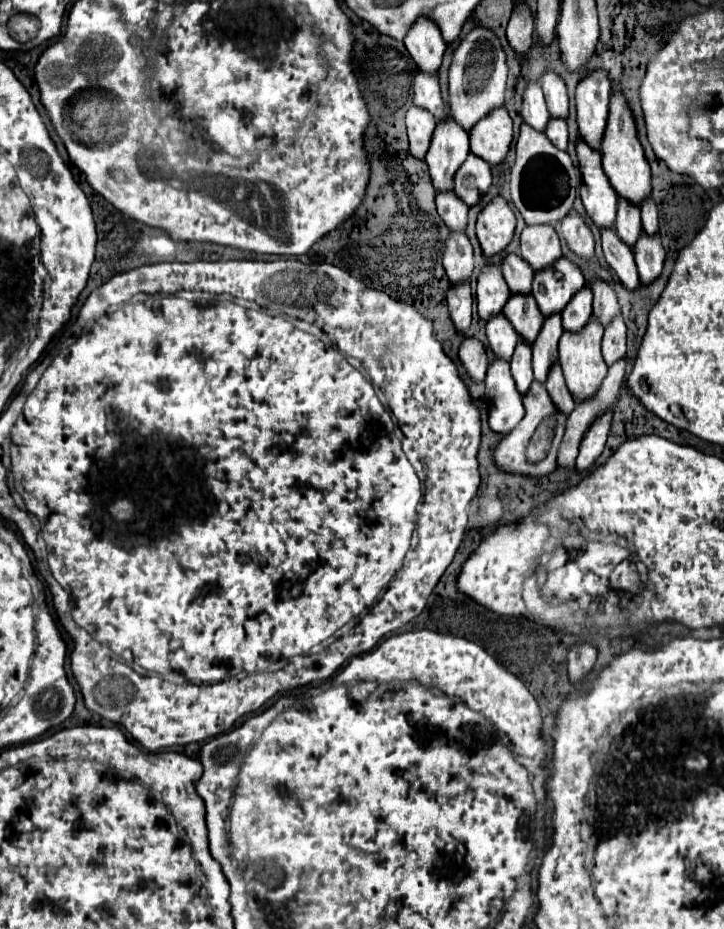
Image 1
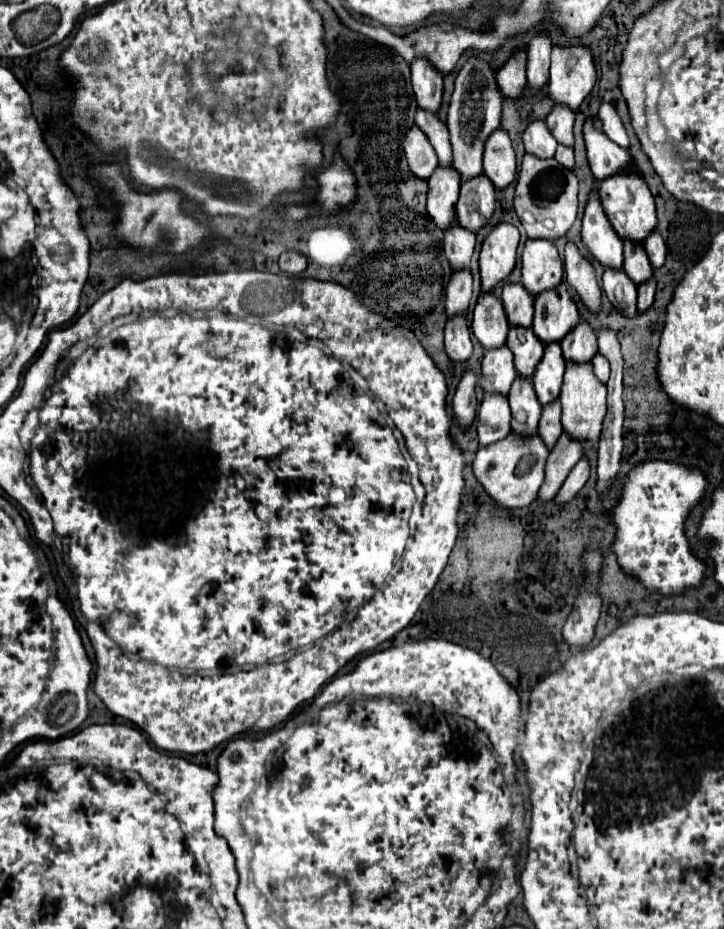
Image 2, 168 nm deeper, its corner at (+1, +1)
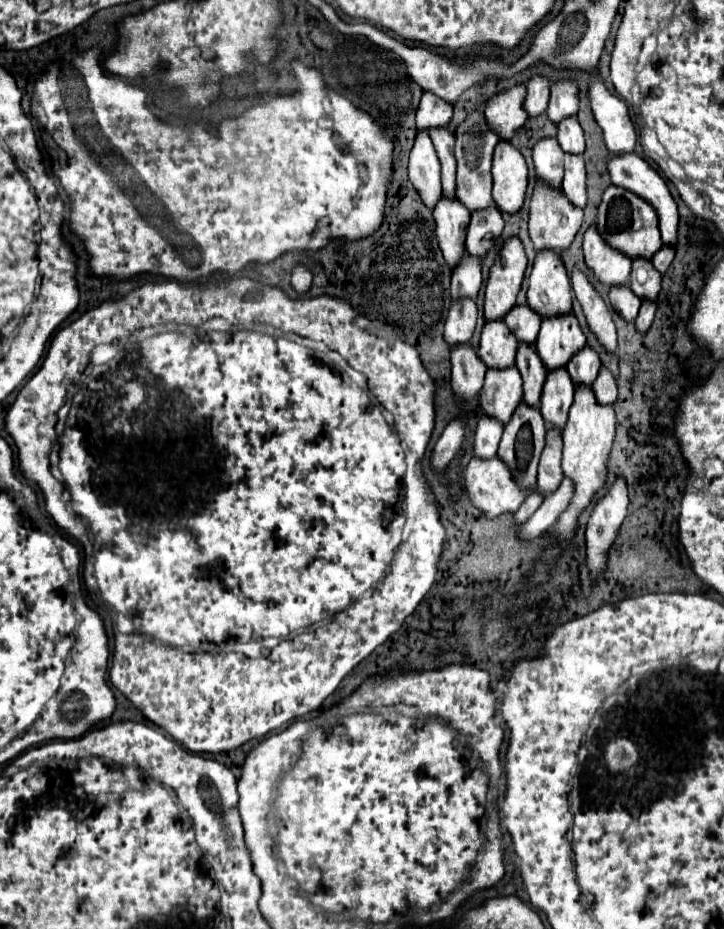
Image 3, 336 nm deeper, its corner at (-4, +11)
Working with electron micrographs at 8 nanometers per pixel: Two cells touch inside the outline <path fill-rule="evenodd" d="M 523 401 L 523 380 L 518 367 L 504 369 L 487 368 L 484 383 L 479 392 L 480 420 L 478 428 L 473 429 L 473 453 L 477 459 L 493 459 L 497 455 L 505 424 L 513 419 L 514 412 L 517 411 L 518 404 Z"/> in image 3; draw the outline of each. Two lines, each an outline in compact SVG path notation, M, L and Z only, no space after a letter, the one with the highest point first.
M518 367L487 368L479 392L480 414L491 416L499 423L508 424L523 401L523 380Z
M478 414L478 428L473 429L473 453L477 459L493 459L497 455L505 425L491 416Z

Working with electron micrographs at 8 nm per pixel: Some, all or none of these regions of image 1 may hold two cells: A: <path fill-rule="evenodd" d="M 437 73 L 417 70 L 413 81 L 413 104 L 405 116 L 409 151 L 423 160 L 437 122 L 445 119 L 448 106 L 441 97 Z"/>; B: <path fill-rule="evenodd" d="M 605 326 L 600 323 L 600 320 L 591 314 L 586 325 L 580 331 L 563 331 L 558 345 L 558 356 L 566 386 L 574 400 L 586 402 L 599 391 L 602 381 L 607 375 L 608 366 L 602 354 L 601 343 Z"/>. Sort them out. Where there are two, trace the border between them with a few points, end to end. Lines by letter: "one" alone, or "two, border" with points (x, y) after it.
A: two, border (413, 104), (423, 106), (437, 121)
B: one

